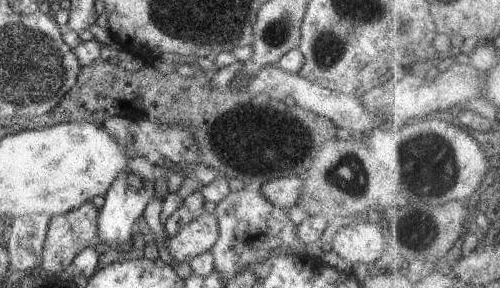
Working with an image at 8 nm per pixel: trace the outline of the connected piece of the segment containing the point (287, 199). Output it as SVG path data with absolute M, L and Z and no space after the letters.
M303 176L273 178L260 189L277 207L290 209L298 205L304 183Z

